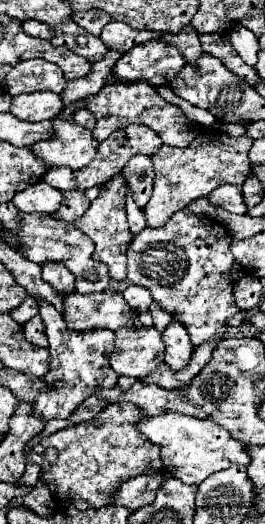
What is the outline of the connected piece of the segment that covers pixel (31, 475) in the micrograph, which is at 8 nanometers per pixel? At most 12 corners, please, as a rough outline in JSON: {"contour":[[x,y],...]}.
{"contour":[[28,465],[20,483],[34,487],[40,467]]}

